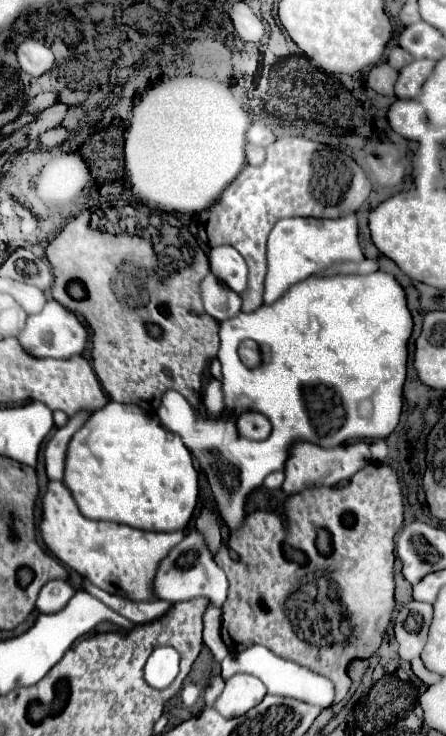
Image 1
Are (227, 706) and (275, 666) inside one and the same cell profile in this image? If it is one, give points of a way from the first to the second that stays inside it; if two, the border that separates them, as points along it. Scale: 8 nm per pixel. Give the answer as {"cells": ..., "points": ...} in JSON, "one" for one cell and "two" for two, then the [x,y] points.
{"cells":"two","points":[[225,680],[230,679],[231,677],[233,677],[233,675],[239,673],[248,673],[254,675],[255,677],[258,677],[265,684],[266,687]]}

